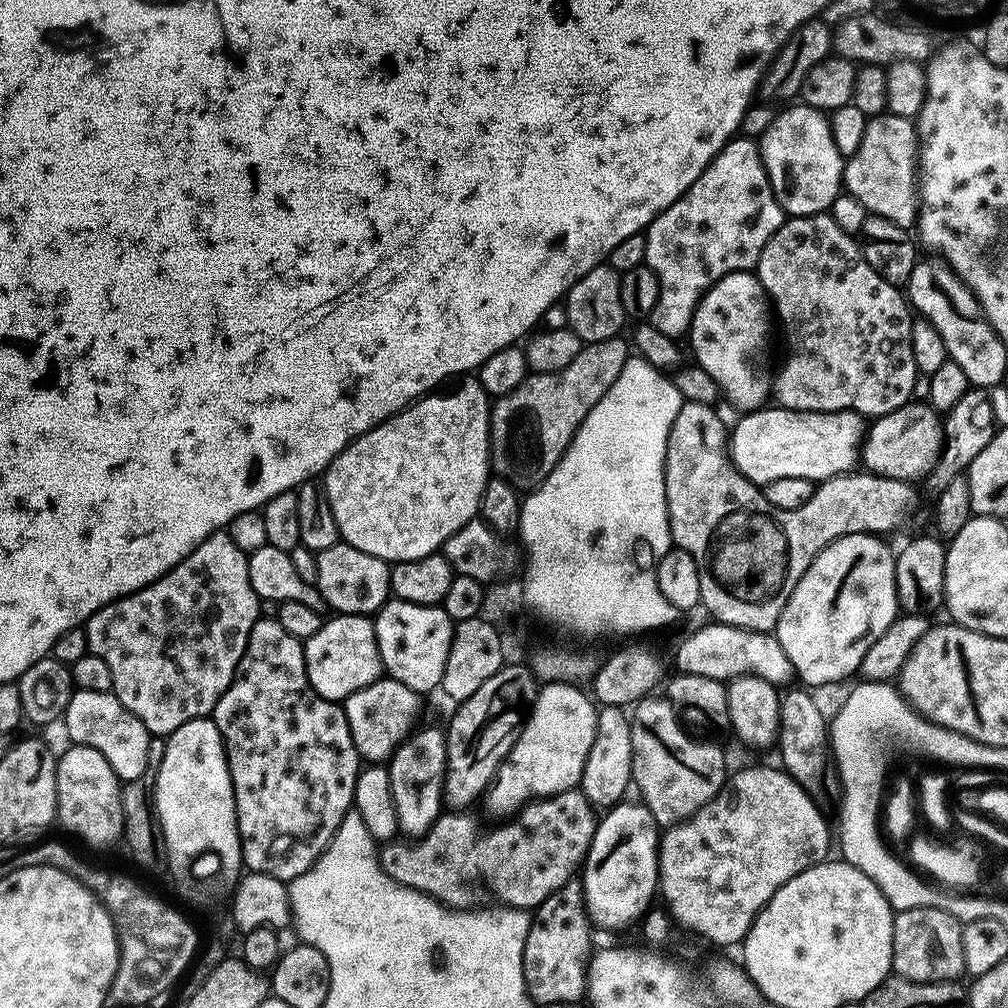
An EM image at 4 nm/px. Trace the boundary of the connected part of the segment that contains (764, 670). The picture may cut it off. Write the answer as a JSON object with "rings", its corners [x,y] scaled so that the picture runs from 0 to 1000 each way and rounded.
{"rings":[[[702,617],[699,623],[685,628],[671,643],[672,668],[708,673],[715,677],[740,668],[773,680],[774,675],[787,672],[785,661],[780,645],[776,645],[766,627],[746,627],[742,623],[729,623],[713,617]]]}

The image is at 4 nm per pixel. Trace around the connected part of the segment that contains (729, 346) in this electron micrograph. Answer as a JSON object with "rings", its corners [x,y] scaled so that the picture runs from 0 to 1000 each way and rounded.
{"rings":[[[745,269],[725,270],[716,275],[697,294],[688,312],[687,324],[683,326],[682,336],[687,336],[687,349],[690,352],[689,360],[708,379],[712,379],[717,392],[726,399],[735,410],[751,408],[759,404],[764,385],[764,369],[758,366],[758,344],[762,341],[762,310],[764,313],[764,299],[761,290],[754,282],[753,274]]]}

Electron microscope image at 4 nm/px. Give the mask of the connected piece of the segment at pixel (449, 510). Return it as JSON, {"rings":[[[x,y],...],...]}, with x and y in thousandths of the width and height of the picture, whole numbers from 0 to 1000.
{"rings":[[[460,375],[455,378],[449,389],[434,388],[432,391],[417,394],[411,401],[399,406],[393,413],[374,421],[372,425],[359,430],[353,436],[348,437],[338,448],[326,458],[319,469],[319,483],[323,494],[327,498],[327,506],[331,510],[331,518],[337,527],[337,535],[342,540],[351,542],[363,550],[371,550],[371,554],[379,554],[386,558],[399,556],[414,556],[430,551],[434,546],[439,545],[443,536],[462,518],[473,515],[476,507],[476,495],[480,489],[480,483],[486,475],[486,394],[476,382],[475,376]]]}

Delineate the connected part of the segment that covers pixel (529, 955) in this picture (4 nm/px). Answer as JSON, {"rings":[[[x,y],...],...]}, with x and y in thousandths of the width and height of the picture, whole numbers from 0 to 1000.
{"rings":[[[574,872],[562,874],[554,884],[546,887],[546,891],[542,891],[542,895],[531,902],[524,930],[520,932],[518,962],[524,976],[525,989],[533,997],[563,996],[567,991],[572,991],[573,985],[559,963],[584,963],[589,947],[587,925],[589,926],[589,921],[579,899],[579,878]]]}

